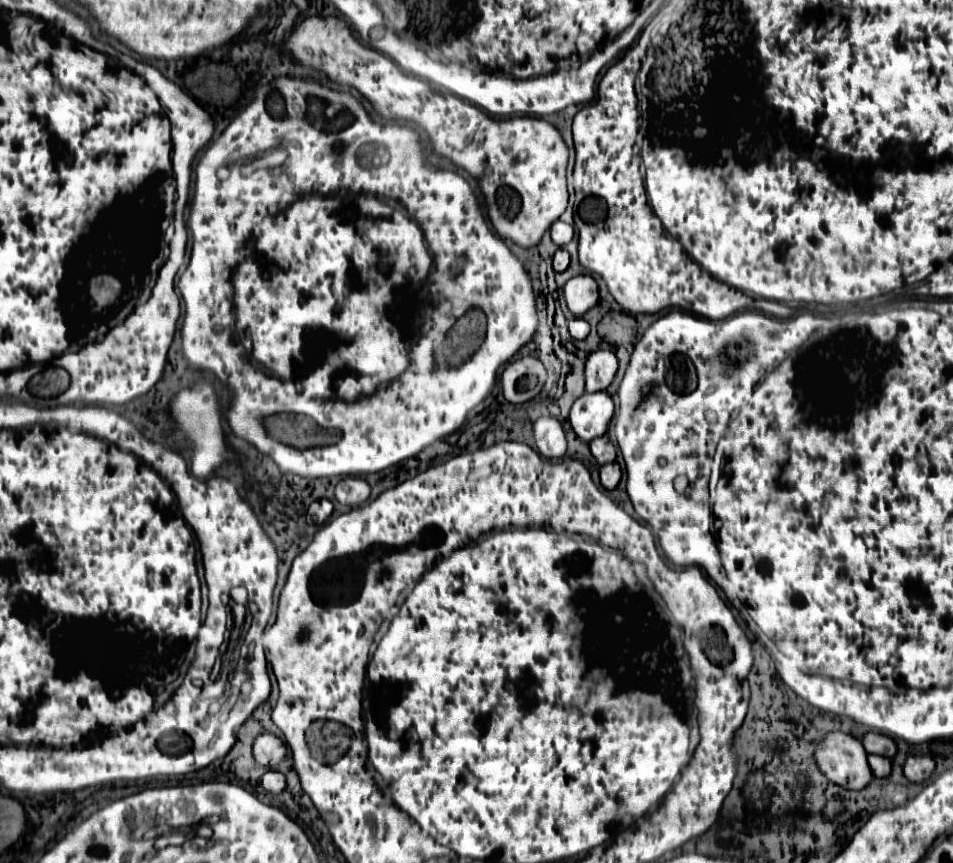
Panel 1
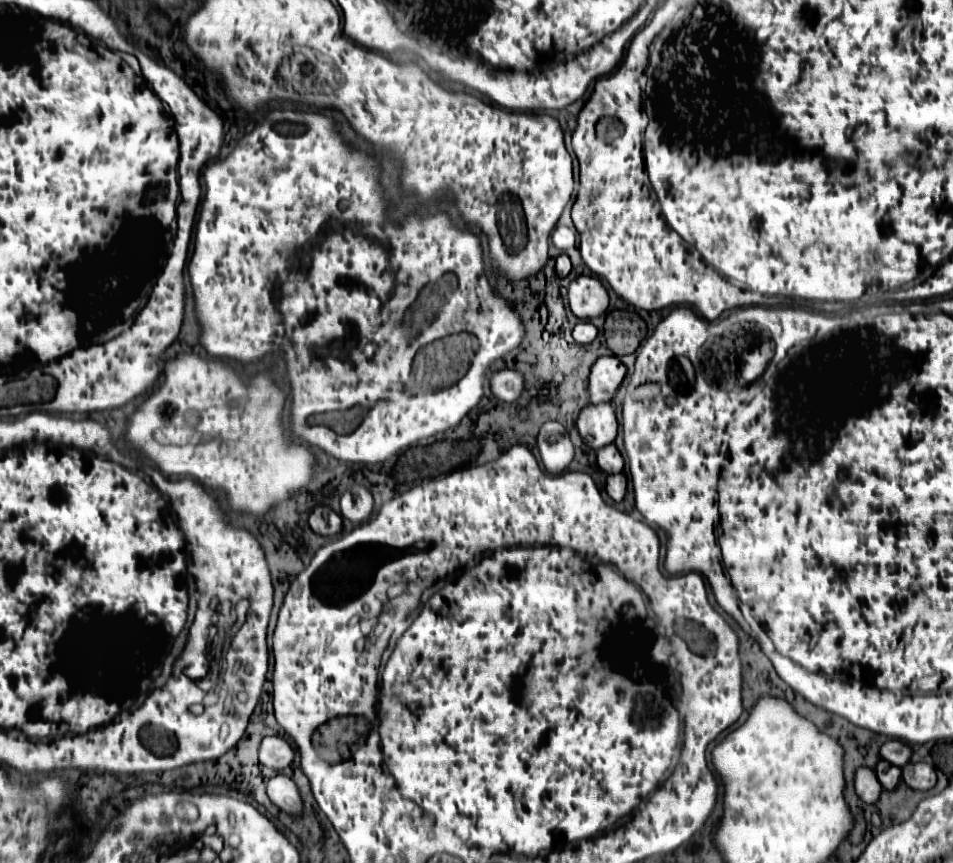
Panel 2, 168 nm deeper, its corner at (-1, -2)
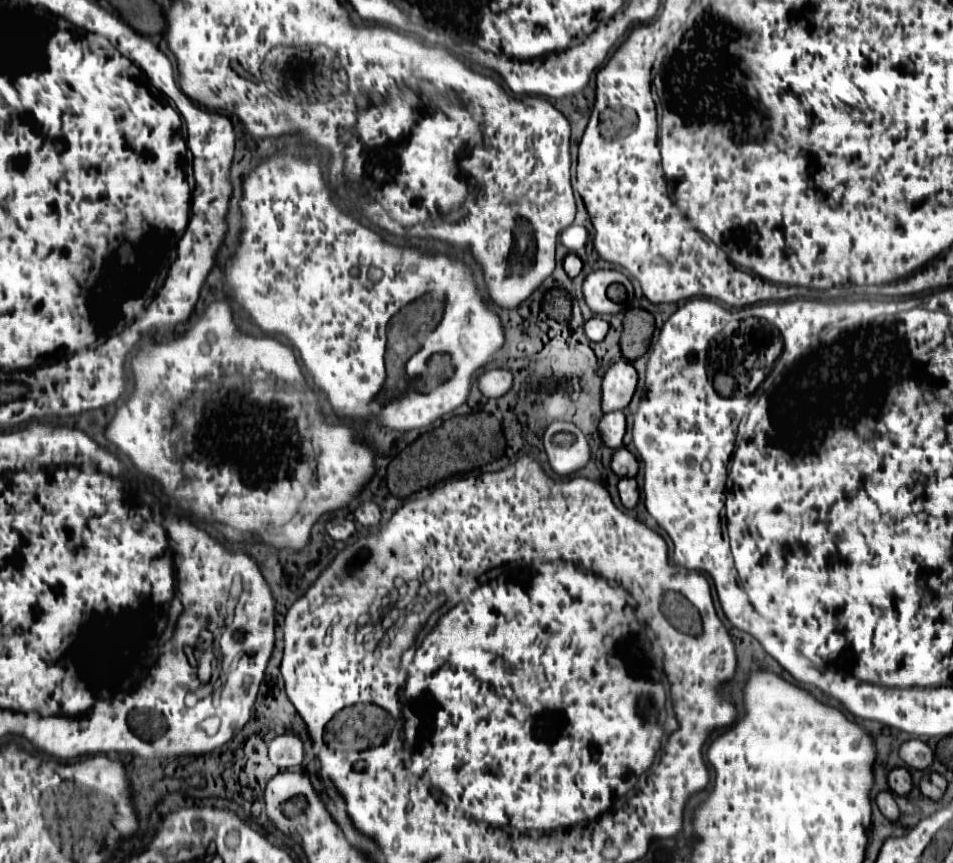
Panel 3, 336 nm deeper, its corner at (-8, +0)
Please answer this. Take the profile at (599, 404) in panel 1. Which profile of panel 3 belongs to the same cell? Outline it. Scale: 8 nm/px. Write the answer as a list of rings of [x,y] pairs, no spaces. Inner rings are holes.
[[[621,411],[605,413],[599,421],[599,433],[607,447],[611,447],[611,449],[621,447],[623,435],[625,435],[625,415]]]

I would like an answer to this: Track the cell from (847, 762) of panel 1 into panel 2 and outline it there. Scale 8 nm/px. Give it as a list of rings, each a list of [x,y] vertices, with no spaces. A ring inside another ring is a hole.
[[[858,769],[858,773],[856,773],[856,793],[858,793],[858,797],[868,805],[876,805],[880,791],[882,791],[882,785],[876,779],[874,771],[872,769]]]

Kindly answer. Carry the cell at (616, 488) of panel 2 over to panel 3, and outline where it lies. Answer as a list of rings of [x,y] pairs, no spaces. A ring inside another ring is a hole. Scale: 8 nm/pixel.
[[[621,479],[619,481],[619,495],[621,495],[621,503],[627,507],[627,509],[633,509],[639,501],[639,489],[637,489],[637,483],[635,479]]]

